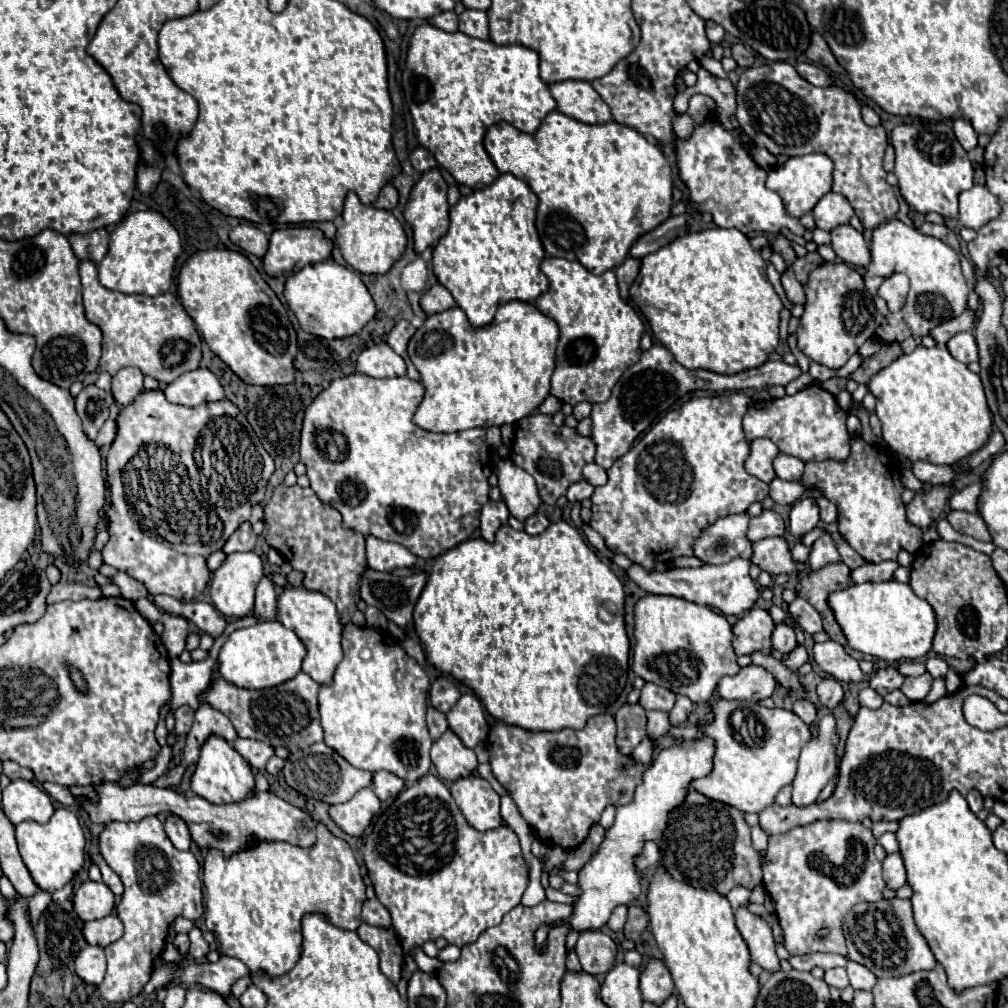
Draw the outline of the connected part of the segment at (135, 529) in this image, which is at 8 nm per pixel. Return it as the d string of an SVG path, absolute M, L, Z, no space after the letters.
M161 390L141 392L131 406L119 412L117 436L107 456L107 476L111 484L107 518L111 538L103 548L103 562L145 582L153 596L167 594L181 602L191 602L209 582L207 557L223 548L239 526L237 522L243 520L235 512L249 512L263 500L273 470L271 456L231 400L223 398L187 408L171 404Z

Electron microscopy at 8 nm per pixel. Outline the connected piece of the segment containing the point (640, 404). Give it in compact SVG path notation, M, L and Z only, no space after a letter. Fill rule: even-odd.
M653 344L649 350L641 354L641 360L627 368L627 372L615 384L611 398L603 404L595 404L591 410L593 420L593 442L597 446L595 462L601 468L611 468L617 458L629 452L635 438L643 434L647 428L653 426L661 416L665 416L685 394L695 390L711 390L711 392L725 392L725 390L761 390L771 388L775 384L787 386L791 380L799 378L799 366L789 366L785 362L769 360L759 368L751 368L733 376L715 374L709 370L687 370L683 368L673 354L663 344Z

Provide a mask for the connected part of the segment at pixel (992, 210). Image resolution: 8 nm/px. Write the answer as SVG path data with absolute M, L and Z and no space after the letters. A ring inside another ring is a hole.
M975 184L959 194L959 224L979 230L987 222L995 220L1001 212L999 198L987 190L987 186Z

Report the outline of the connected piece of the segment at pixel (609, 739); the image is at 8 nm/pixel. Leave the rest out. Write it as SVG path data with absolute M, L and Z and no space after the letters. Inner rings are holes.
M611 714L591 716L583 730L563 728L559 732L521 732L517 730L517 726L493 722L487 740L487 750L491 756L489 764L493 776L509 792L509 796L517 804L519 814L525 818L525 822L541 842L557 844L565 850L573 850L589 836L591 826L599 822L605 806L619 808L633 800L635 788L639 786L639 780L643 780L643 772L647 770L647 766L637 762L633 754L619 752L619 746L615 744L615 734L617 734L615 720ZM581 758L583 758L583 770L577 768L581 764Z

